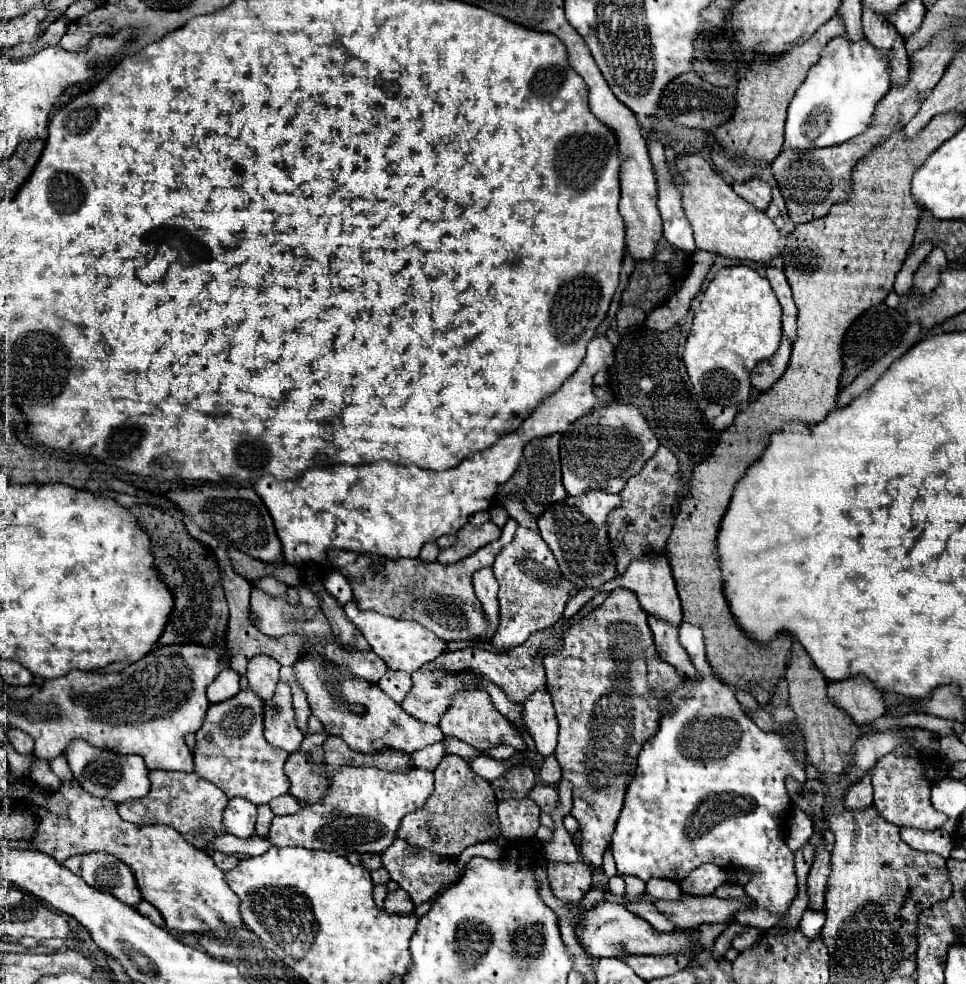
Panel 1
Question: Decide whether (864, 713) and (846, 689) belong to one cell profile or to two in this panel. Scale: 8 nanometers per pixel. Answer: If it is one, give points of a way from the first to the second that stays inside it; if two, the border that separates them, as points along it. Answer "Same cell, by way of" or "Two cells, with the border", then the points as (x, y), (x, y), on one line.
Same cell, by way of (857, 712)

